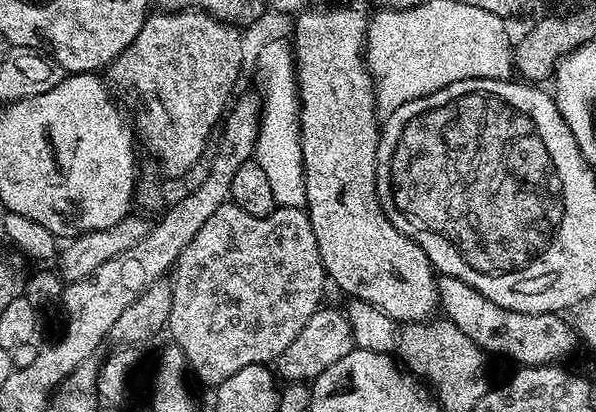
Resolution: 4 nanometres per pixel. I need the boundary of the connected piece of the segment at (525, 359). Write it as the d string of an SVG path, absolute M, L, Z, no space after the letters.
M442 274L437 280L439 306L444 318L453 322L463 335L491 355L503 355L520 366L547 365L562 362L578 344L574 326L562 314L547 312L517 312L501 308L486 299L463 280Z

